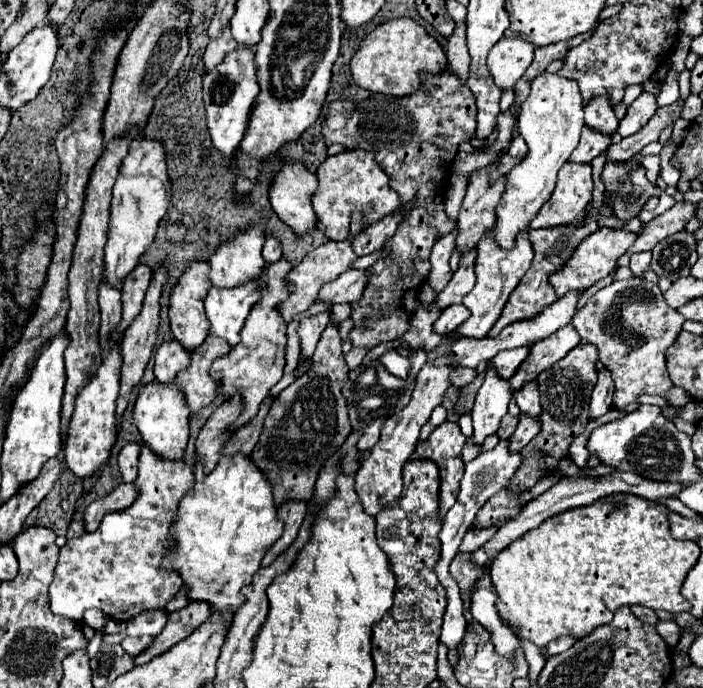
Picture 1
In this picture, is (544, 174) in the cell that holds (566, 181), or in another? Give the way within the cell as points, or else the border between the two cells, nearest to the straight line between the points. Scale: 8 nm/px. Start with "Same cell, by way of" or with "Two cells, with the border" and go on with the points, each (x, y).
Two cells, with the border (529, 228), (535, 216), (542, 210), (543, 204), (551, 197), (552, 191), (556, 186), (559, 170), (568, 161)

